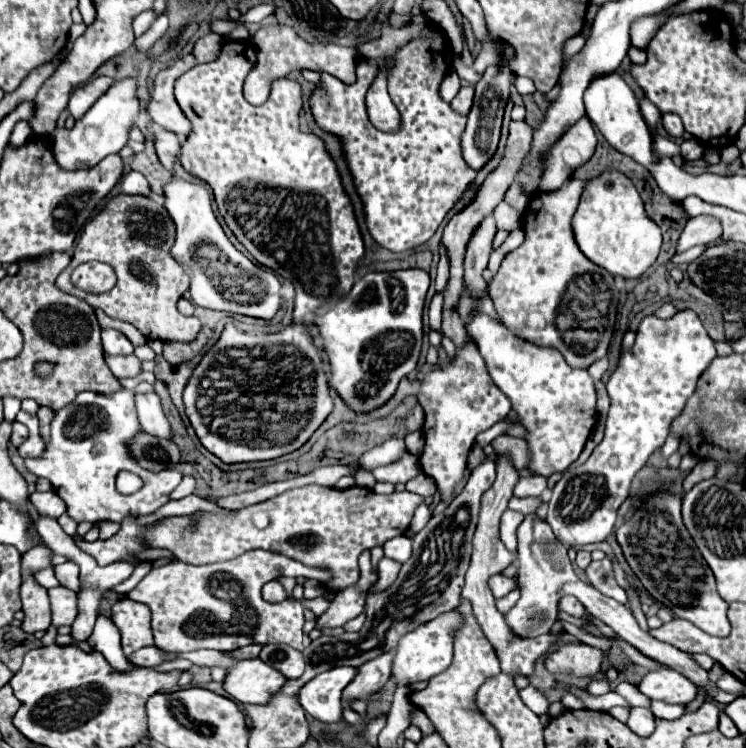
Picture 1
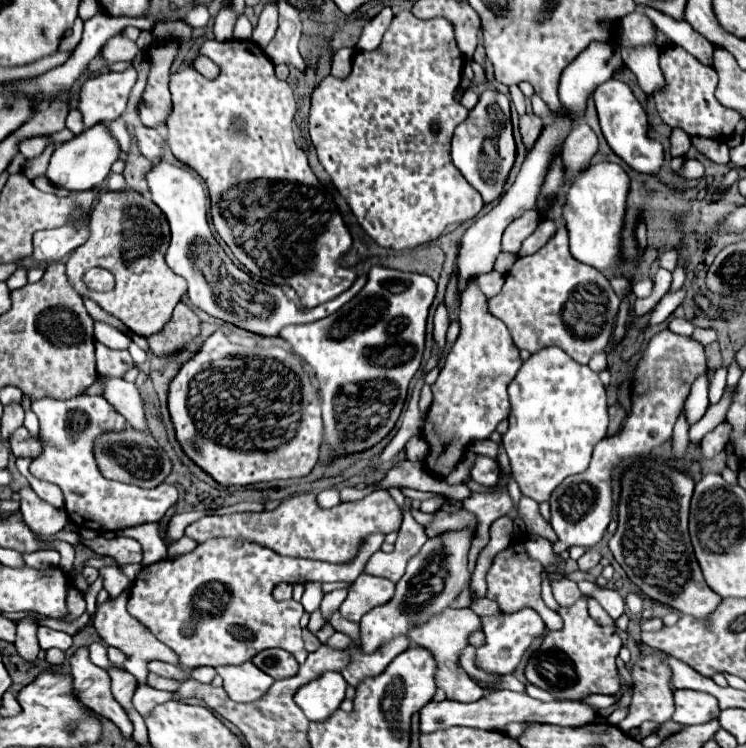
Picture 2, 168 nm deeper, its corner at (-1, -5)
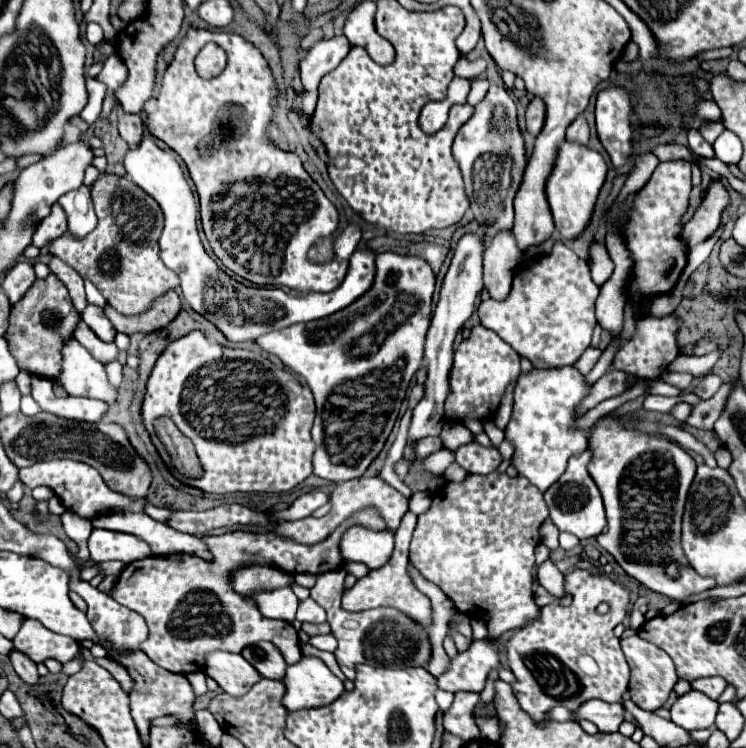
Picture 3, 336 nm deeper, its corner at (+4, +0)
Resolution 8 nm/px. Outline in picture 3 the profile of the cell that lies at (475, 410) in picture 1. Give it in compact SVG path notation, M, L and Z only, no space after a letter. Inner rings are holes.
M476 326L468 340L464 340L454 352L454 366L450 372L450 396L446 400L446 418L462 420L476 418L484 420L488 414L494 416L500 398L510 380L520 376L520 356L508 346L498 334L484 326Z

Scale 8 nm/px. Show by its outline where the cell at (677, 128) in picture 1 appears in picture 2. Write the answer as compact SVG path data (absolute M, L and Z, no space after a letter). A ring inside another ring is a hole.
M673 129L671 131L671 155L677 157L677 155L685 155L691 147L691 139L689 135L683 131L683 129Z

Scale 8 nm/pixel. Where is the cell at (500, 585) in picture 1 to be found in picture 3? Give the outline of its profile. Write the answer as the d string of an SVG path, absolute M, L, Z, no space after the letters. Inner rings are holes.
M492 472L488 476L468 474L462 482L442 484L434 492L428 512L418 516L410 544L410 562L454 602L456 610L466 612L470 618L484 620L488 638L498 638L508 630L526 626L540 614L532 594L534 580L530 570L534 566L534 548L540 544L540 526L546 518L548 508L542 492L520 474L514 478L506 472Z

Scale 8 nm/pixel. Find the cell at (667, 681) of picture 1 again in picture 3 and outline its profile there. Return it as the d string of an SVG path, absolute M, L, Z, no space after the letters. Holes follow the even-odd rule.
M694 690L680 696L670 708L672 722L688 732L712 728L716 712L718 712L718 702L706 698L706 694L702 694L702 692L694 692Z

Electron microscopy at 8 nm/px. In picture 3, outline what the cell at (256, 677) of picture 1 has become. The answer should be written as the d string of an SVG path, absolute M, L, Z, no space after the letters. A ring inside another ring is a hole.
M210 652L206 654L204 672L218 682L218 686L232 694L242 696L246 694L262 676L250 666L240 654L232 652Z

